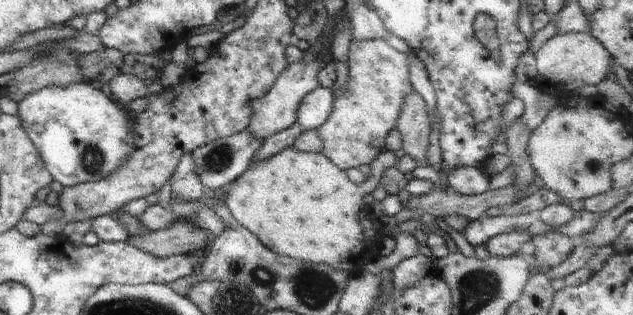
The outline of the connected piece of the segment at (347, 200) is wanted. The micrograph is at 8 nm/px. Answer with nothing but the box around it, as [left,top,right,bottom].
[225,147,400,276]

